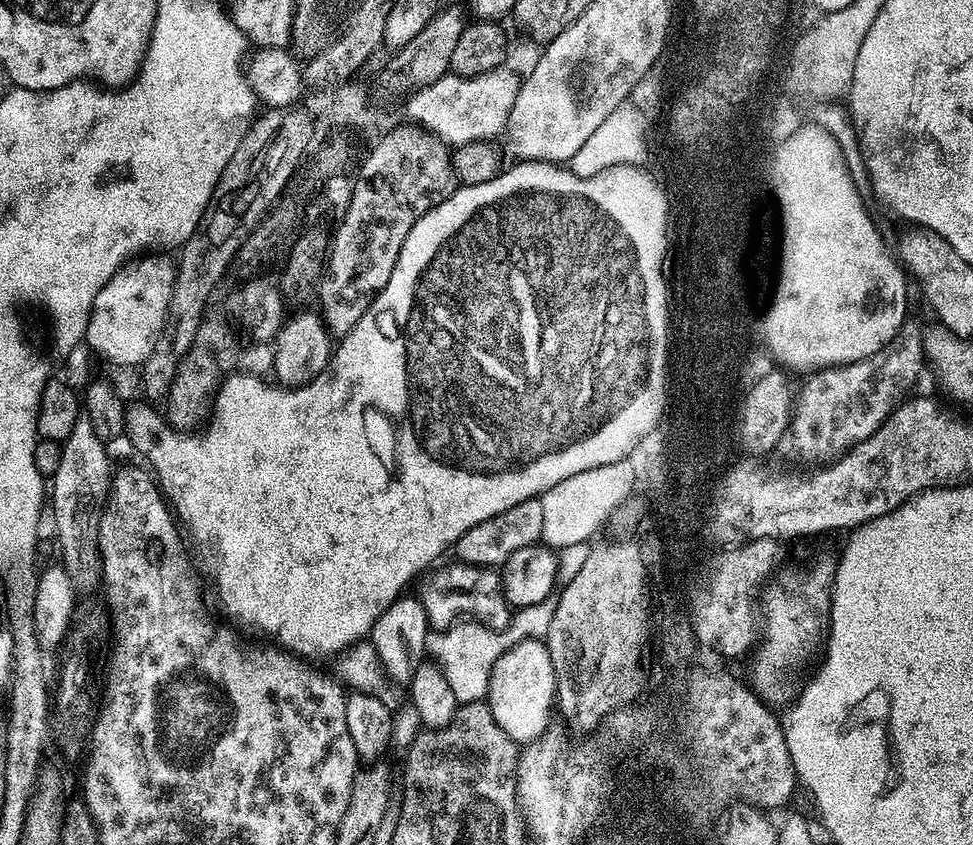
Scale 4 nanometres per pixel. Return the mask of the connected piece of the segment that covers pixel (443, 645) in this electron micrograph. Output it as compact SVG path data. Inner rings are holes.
M549 598L534 606L515 609L505 628L489 628L487 624L475 622L457 622L451 628L429 631L424 643L427 655L439 664L442 674L446 674L446 682L450 682L450 691L454 693L457 705L484 700L488 694L494 662L498 662L500 655L519 640L547 637L550 618L554 618L555 609L555 599Z

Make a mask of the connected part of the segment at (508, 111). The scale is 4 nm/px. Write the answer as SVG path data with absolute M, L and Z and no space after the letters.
M501 66L476 77L443 76L438 82L415 93L407 104L414 115L424 116L423 127L435 132L446 144L459 146L475 140L491 141L499 132L501 135L507 129L521 87L521 74L511 72L508 66Z

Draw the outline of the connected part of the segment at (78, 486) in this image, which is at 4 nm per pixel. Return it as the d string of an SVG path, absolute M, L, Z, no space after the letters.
M80 419L70 430L70 434L61 443L62 462L58 462L58 470L50 478L50 500L52 496L52 516L56 519L56 540L60 543L62 567L68 572L70 582L75 591L92 592L102 584L102 561L100 559L100 515L108 502L110 491L110 471L108 472L108 456L104 453L105 441L96 437L87 419Z

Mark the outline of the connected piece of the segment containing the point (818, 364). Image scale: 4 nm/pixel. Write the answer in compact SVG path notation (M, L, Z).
M800 132L780 148L780 156L774 157L774 186L780 192L780 205L784 212L784 268L780 280L780 292L776 292L776 300L772 303L772 316L766 317L766 338L772 340L775 356L780 356L784 364L792 364L803 374L811 374L828 368L837 368L840 364L857 364L883 350L894 339L904 325L908 312L908 284L905 269L899 259L884 245L876 224L872 221L869 205L862 202L858 196L836 138L830 132Z

